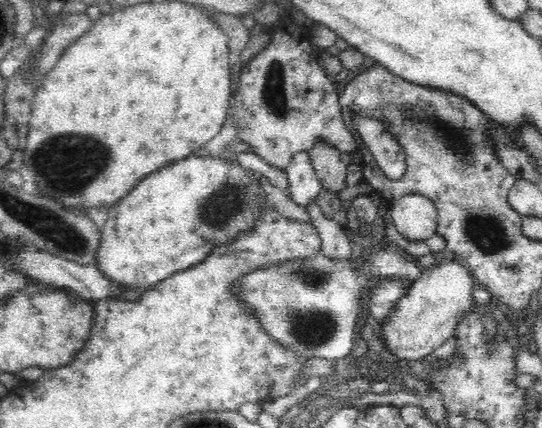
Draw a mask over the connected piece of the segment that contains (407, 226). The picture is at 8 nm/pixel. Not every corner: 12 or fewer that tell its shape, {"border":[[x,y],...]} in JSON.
{"border":[[408,194],[390,206],[390,222],[404,239],[437,233],[430,198]]}

